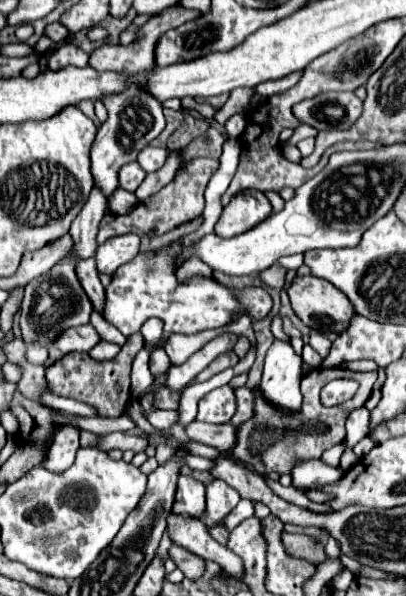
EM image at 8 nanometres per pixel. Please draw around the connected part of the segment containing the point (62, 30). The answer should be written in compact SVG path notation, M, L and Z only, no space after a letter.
M50 23L48 27L46 27L46 35L56 43L56 41L60 41L60 39L64 39L64 37L68 37L70 35L70 31L62 25L62 23Z

